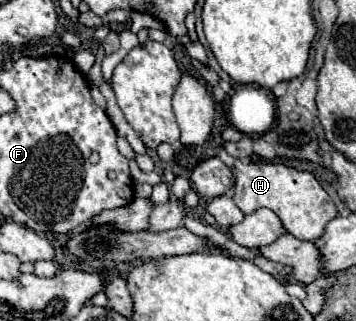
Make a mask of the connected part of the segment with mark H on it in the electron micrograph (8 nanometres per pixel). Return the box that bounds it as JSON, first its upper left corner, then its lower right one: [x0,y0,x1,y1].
[234,159,336,241]

